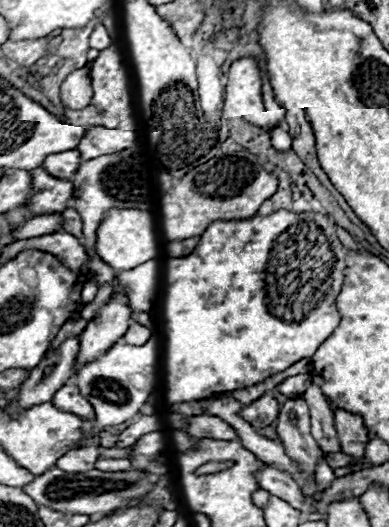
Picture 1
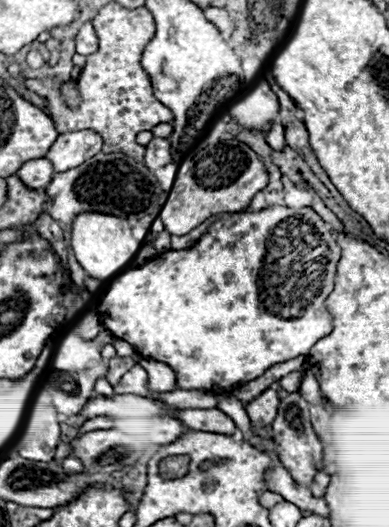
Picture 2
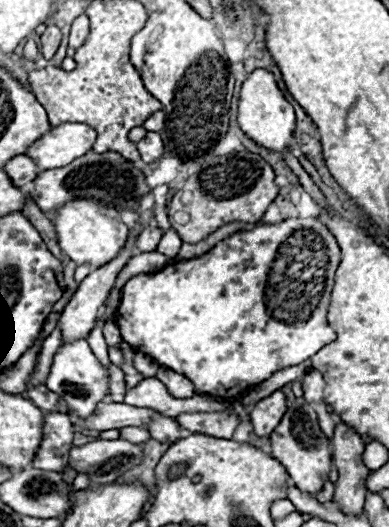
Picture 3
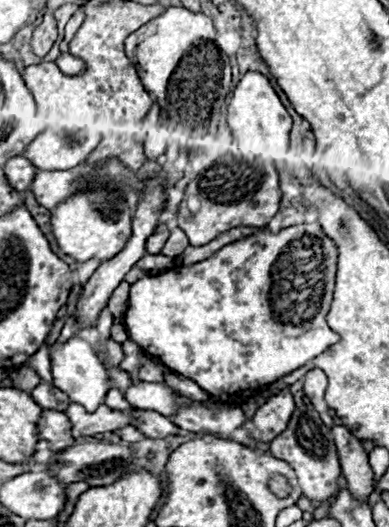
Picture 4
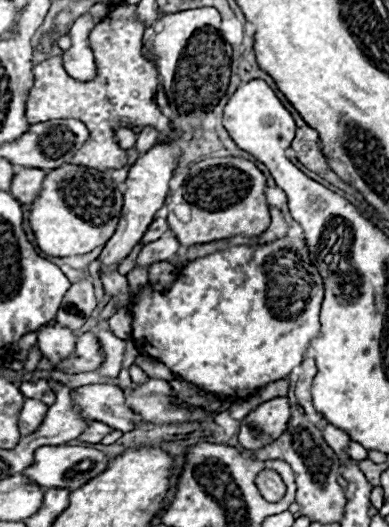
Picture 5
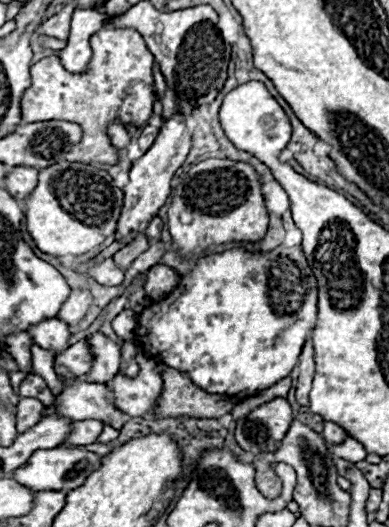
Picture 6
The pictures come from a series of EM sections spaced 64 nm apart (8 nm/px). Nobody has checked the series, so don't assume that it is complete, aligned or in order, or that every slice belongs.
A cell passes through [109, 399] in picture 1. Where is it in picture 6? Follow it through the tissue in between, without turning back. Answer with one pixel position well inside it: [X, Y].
[52, 334]

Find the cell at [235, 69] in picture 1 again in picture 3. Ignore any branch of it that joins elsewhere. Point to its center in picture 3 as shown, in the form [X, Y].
[268, 118]

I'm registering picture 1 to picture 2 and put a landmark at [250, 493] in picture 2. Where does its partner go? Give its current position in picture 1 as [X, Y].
[249, 497]

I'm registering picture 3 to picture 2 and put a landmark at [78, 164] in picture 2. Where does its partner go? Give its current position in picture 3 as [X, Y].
[72, 160]

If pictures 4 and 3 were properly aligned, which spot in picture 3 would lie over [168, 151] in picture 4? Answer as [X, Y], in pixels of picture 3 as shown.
[162, 152]

